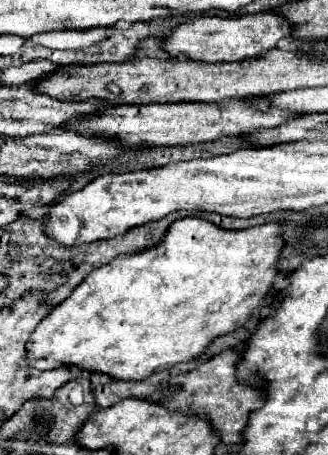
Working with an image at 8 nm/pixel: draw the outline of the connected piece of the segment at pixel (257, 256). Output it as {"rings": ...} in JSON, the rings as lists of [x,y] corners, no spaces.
{"rings":[[[183,218],[171,224],[159,246],[139,254],[117,256],[111,264],[93,270],[49,316],[33,330],[27,342],[27,362],[39,370],[75,366],[87,372],[107,374],[113,380],[143,380],[159,368],[189,362],[217,336],[243,326],[265,300],[277,276],[277,256],[283,248],[279,224],[263,224],[247,230],[221,230],[201,218]]]}

